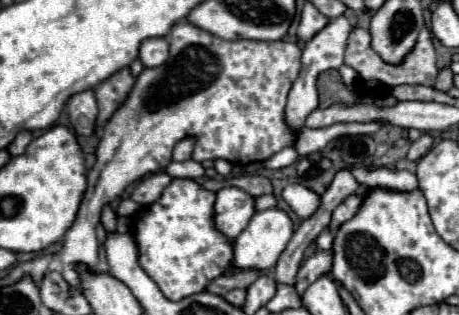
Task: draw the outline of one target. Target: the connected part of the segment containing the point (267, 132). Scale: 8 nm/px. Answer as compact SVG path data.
M179 23L171 29L169 61L155 69L145 69L131 89L127 101L113 113L113 117L103 127L101 141L97 145L97 163L87 173L87 191L81 201L77 219L69 233L63 237L61 261L63 277L69 285L79 287L79 277L75 263L85 263L93 271L97 265L99 241L95 237L95 227L101 221L101 209L113 203L133 181L141 179L147 173L165 171L171 163L171 151L175 143L185 135L195 135L197 143L193 149L193 159L197 163L205 159L225 159L235 165L259 163L281 151L283 147L293 145L293 135L285 127L283 109L287 103L287 93L293 81L301 71L301 49L293 41L225 41L203 29L197 29L189 23Z

